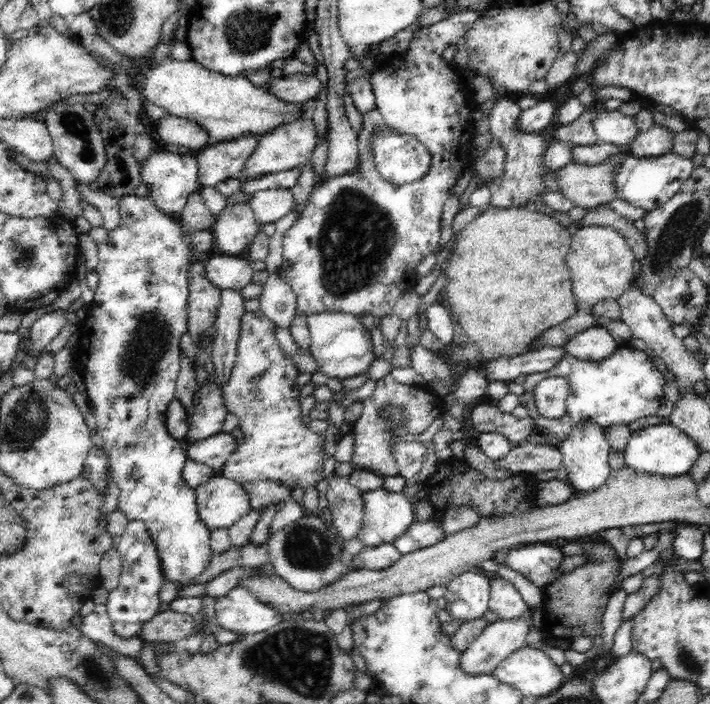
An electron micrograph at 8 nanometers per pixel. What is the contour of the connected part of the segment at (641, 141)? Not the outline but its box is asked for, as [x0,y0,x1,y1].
[629,125,676,158]

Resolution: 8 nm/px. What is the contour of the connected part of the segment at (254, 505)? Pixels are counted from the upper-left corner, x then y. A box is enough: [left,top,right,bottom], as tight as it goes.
[241,481,292,510]

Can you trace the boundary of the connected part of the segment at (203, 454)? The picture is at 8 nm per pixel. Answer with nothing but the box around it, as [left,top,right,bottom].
[186,431,239,473]

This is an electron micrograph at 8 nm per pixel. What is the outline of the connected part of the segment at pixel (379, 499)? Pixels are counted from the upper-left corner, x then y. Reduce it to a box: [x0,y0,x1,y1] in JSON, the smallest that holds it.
[357,488,415,547]

